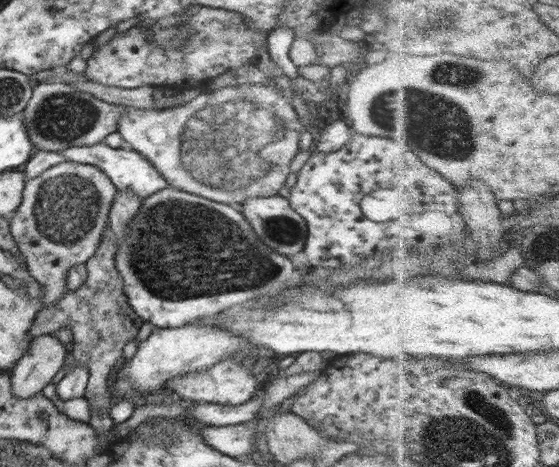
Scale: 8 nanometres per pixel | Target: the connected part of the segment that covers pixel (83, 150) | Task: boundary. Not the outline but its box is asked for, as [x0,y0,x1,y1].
[57,143,170,200]

